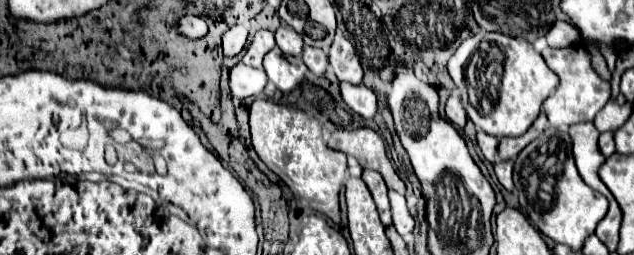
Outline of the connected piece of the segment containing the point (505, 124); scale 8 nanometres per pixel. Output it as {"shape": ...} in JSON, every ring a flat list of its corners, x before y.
{"shape":[[489,33,489,39,493,39,493,43,501,47,501,55,505,55,505,67,501,67,501,91,497,91,497,107,493,107,493,111,473,111,473,107,469,107,467,115,477,129,485,133,495,137,519,137,533,125,543,101,555,91,557,75,545,67,541,53,537,53,531,43,525,43,523,39,509,39,507,35,497,33]]}

